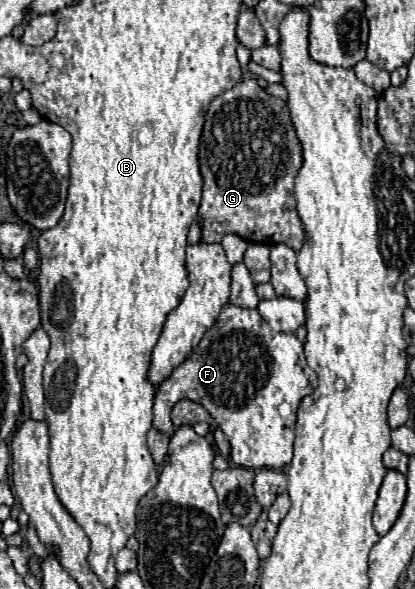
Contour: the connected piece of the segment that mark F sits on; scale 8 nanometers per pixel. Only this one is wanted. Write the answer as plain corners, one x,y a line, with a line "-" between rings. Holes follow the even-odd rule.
226,304
216,320
216,324
202,336
200,344
192,354
172,370
172,374
158,386
154,400
154,426
166,432
166,422
170,420
170,410
178,400
194,400
206,408
212,416
210,434
220,428
230,442
230,462
242,468
274,468
280,470
292,460
294,444
294,422
300,400
306,394
312,394
318,386
316,372
306,364
302,342
292,332
276,332
260,318
258,310
240,308
-
282,404
288,404
288,410
280,410

